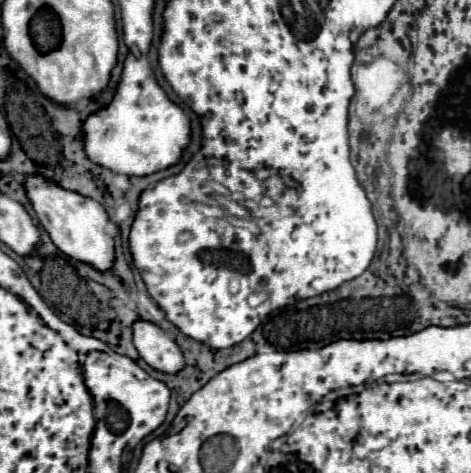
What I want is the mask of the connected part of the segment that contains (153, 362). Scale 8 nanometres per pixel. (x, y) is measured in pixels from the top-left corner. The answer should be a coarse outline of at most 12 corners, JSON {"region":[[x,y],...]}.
{"region":[[153,323],[133,325],[133,343],[155,371],[185,367],[177,343]]}

